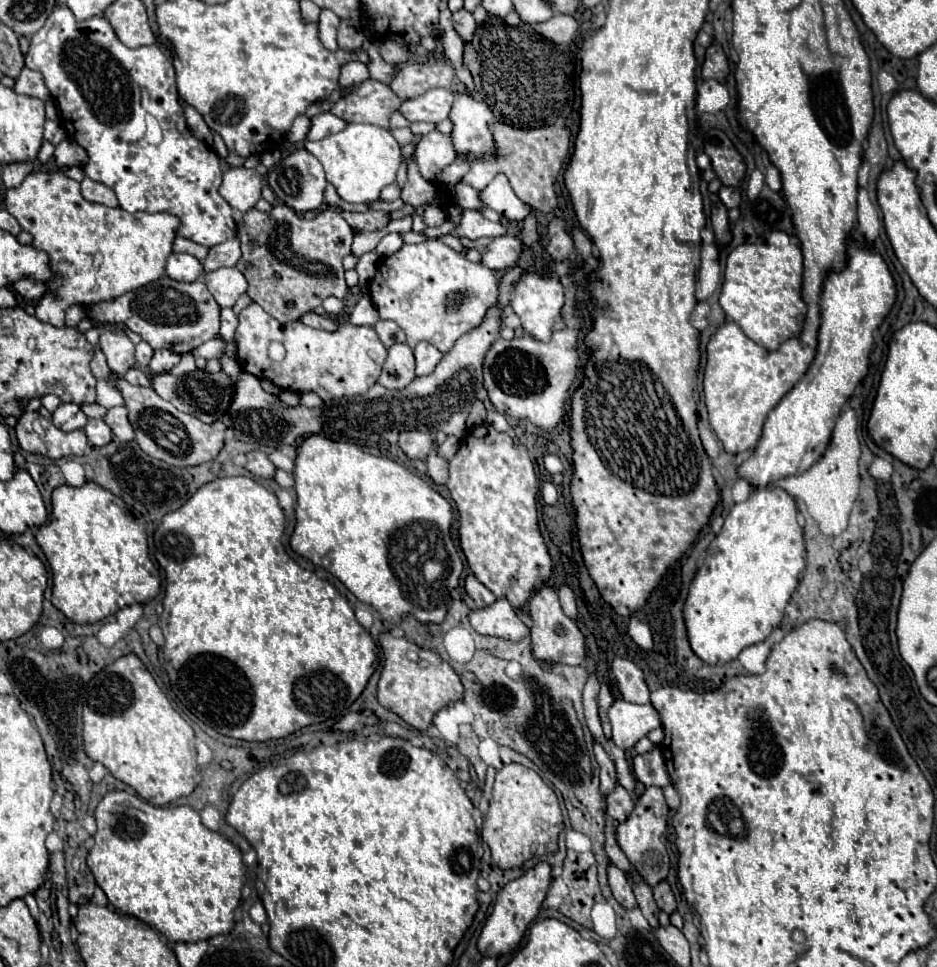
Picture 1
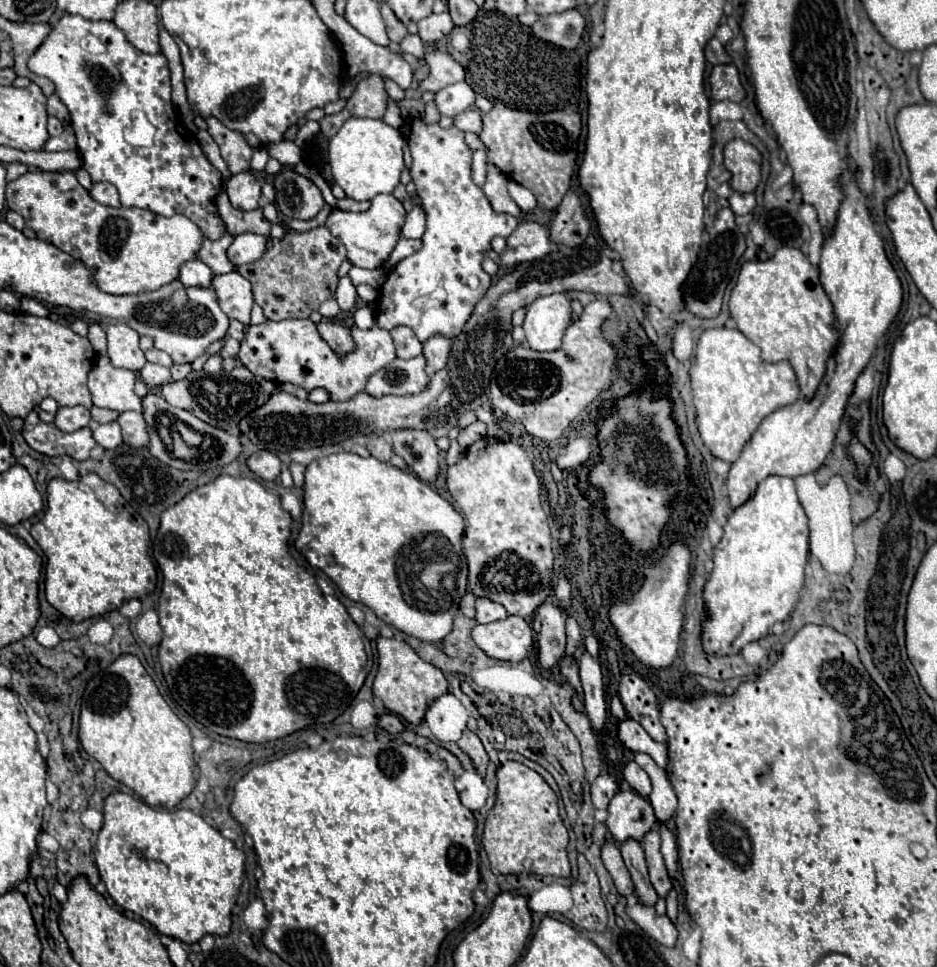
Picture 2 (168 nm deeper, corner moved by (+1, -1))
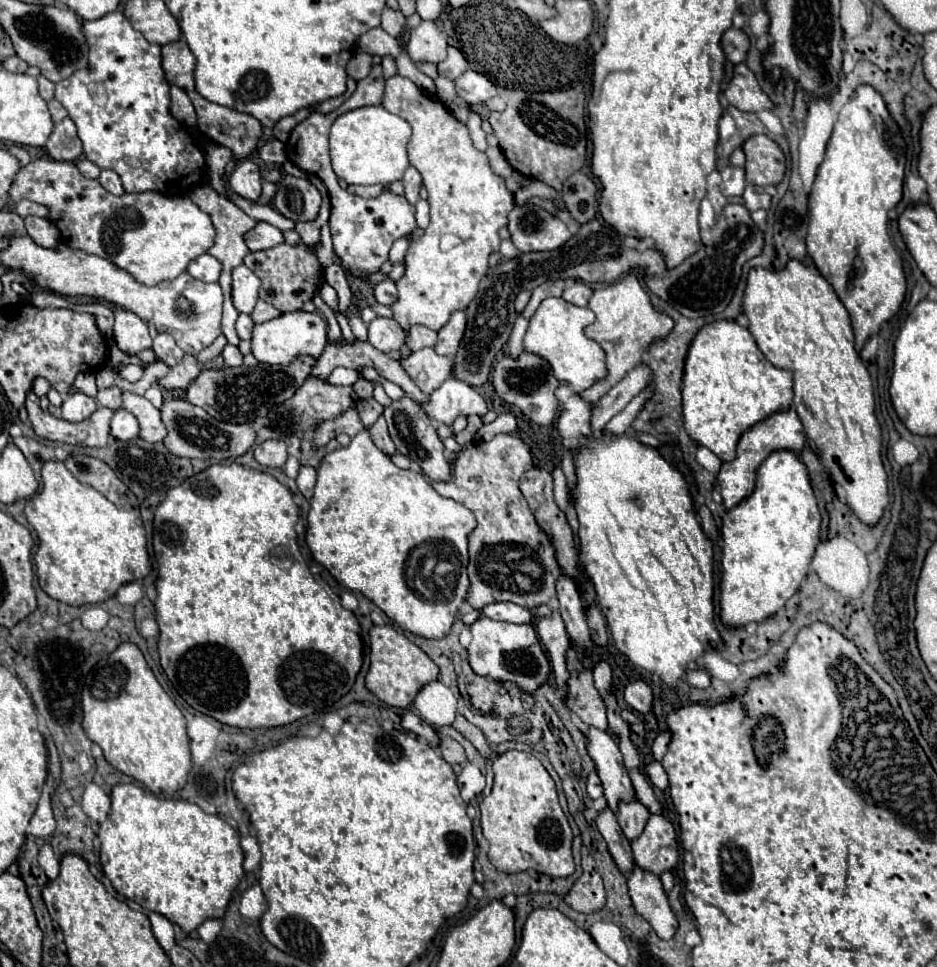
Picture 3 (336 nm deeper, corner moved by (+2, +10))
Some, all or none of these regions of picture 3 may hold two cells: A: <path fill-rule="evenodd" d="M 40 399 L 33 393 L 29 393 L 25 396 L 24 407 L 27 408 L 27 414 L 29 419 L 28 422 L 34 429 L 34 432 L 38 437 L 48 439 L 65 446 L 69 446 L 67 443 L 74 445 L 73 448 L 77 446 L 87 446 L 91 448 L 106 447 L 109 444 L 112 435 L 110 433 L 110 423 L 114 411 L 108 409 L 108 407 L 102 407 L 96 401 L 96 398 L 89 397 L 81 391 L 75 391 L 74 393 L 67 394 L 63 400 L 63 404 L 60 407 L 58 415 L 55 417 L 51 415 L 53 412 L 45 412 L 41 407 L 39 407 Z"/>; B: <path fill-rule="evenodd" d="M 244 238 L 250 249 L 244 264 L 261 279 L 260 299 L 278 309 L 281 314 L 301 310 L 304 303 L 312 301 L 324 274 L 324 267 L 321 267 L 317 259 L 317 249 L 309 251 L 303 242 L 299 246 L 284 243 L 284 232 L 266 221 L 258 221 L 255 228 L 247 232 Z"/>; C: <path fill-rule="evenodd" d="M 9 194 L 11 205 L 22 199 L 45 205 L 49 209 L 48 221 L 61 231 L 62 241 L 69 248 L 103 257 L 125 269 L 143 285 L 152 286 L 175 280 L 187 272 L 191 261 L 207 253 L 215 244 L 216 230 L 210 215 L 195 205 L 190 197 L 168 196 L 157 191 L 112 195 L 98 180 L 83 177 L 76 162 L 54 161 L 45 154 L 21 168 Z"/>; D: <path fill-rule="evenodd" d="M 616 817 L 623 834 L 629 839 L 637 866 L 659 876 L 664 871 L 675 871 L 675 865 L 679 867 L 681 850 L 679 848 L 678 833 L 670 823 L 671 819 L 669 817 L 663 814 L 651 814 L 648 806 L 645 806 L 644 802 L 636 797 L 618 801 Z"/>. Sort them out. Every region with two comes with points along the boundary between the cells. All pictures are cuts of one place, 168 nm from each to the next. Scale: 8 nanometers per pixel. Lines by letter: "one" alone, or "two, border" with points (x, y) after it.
A: two, border (99, 405), (90, 415), (77, 422), (66, 420), (58, 414)
B: two, border (283, 242), (263, 250), (250, 252)
C: one
D: two, border (652, 814), (640, 833), (630, 842)

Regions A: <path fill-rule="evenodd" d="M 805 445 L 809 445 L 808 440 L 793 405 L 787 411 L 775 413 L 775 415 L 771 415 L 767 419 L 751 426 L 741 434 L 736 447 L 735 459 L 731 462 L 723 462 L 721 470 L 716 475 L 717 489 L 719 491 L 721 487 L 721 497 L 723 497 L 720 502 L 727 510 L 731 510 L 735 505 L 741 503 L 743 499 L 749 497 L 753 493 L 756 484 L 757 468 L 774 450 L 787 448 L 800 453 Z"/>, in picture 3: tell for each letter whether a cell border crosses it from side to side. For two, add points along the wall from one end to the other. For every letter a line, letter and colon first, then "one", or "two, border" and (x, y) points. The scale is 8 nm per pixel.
A: one

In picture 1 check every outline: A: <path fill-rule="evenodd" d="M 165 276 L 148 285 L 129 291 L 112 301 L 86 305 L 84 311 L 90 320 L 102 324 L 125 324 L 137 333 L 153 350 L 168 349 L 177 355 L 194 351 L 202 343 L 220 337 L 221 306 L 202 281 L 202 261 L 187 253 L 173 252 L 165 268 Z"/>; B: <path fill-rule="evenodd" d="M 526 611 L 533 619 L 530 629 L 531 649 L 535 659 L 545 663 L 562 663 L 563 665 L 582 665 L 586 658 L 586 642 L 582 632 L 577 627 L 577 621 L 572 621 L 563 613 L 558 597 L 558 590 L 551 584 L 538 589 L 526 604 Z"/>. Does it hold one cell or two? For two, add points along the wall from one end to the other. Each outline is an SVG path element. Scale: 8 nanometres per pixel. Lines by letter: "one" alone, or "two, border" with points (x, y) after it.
A: two, border (166, 274), (176, 280), (186, 282), (191, 282), (200, 277)
B: one

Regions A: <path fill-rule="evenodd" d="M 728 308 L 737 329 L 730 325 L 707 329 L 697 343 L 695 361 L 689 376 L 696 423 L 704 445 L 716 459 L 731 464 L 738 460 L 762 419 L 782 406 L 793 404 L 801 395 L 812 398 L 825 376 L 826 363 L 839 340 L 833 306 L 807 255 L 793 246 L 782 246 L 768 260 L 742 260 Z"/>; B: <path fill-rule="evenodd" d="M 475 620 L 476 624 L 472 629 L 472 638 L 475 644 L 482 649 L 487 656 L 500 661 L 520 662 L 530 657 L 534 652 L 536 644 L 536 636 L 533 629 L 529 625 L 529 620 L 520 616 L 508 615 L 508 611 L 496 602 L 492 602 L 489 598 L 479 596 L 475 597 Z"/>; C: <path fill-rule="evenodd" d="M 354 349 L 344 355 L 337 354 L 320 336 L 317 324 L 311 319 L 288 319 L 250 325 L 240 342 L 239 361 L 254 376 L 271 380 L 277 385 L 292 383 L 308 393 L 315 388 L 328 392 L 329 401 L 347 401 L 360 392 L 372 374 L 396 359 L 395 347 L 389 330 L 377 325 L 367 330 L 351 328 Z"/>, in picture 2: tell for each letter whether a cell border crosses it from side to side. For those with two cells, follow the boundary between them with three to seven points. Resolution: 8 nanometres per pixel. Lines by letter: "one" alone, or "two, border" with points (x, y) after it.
A: two, border (736, 329), (759, 349), (764, 360), (786, 360), (795, 372), (801, 394)
B: two, border (509, 615), (487, 623), (476, 623)
C: one

